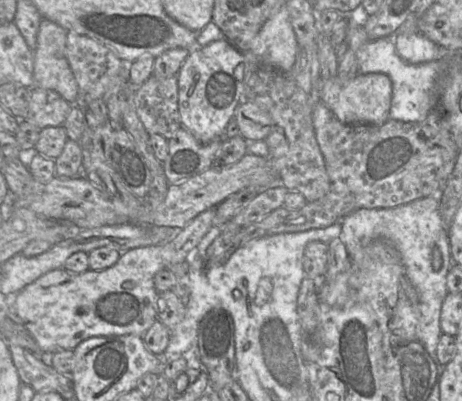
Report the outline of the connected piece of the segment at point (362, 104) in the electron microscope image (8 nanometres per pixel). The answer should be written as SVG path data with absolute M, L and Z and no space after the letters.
M357 73L352 78L335 76L321 80L321 101L343 124L381 125L389 119L392 81L383 73Z

